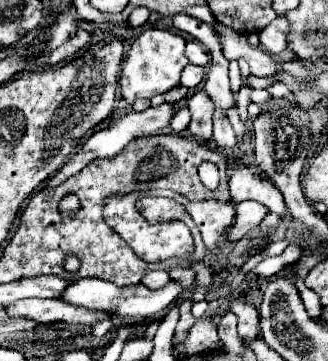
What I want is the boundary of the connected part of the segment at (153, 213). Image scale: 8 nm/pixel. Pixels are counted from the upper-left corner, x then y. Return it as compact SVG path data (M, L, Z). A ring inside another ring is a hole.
M146 196L140 202L136 202L136 208L140 210L140 214L148 220L148 222L160 222L160 220L182 220L188 225L192 238L194 238L194 246L202 244L200 232L196 224L190 218L190 214L174 200L170 198L154 198L154 196Z

